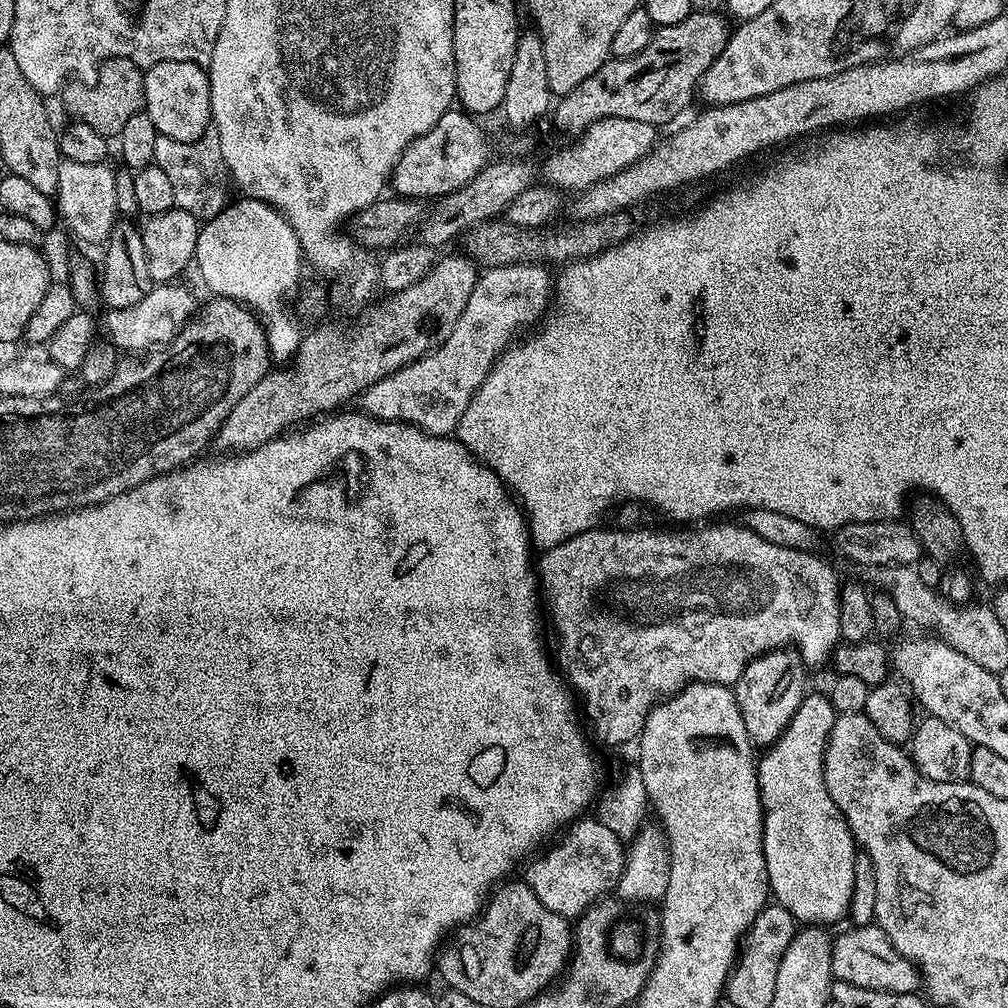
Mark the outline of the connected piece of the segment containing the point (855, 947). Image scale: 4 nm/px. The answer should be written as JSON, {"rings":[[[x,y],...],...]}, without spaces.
{"rings":[[[876,923],[850,928],[849,932],[842,933],[840,937],[837,935],[832,942],[832,975],[839,983],[894,994],[915,993],[921,987],[920,969],[894,950],[890,938],[886,938]]]}

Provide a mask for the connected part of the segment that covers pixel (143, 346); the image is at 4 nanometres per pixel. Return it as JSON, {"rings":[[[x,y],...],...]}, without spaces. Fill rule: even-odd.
{"rings":[[[180,282],[158,284],[136,305],[126,309],[109,311],[107,339],[121,353],[143,354],[151,352],[172,341],[177,332],[184,329],[185,324],[197,315],[196,300],[188,288],[183,288]],[[132,352],[132,353],[128,353]]]}

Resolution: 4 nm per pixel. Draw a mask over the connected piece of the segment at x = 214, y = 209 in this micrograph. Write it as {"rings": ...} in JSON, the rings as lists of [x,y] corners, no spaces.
{"rings":[[[209,126],[206,134],[194,142],[174,142],[174,138],[157,135],[154,142],[154,162],[168,175],[174,190],[176,207],[194,214],[203,222],[212,220],[230,202],[228,167],[218,146],[218,130]]]}

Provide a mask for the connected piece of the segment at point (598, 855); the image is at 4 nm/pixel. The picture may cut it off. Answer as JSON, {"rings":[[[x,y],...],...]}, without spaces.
{"rings":[[[580,818],[567,825],[566,831],[551,847],[527,861],[522,880],[546,910],[554,910],[554,914],[565,918],[579,918],[615,889],[622,878],[625,855],[625,841],[602,826],[600,820]]]}

